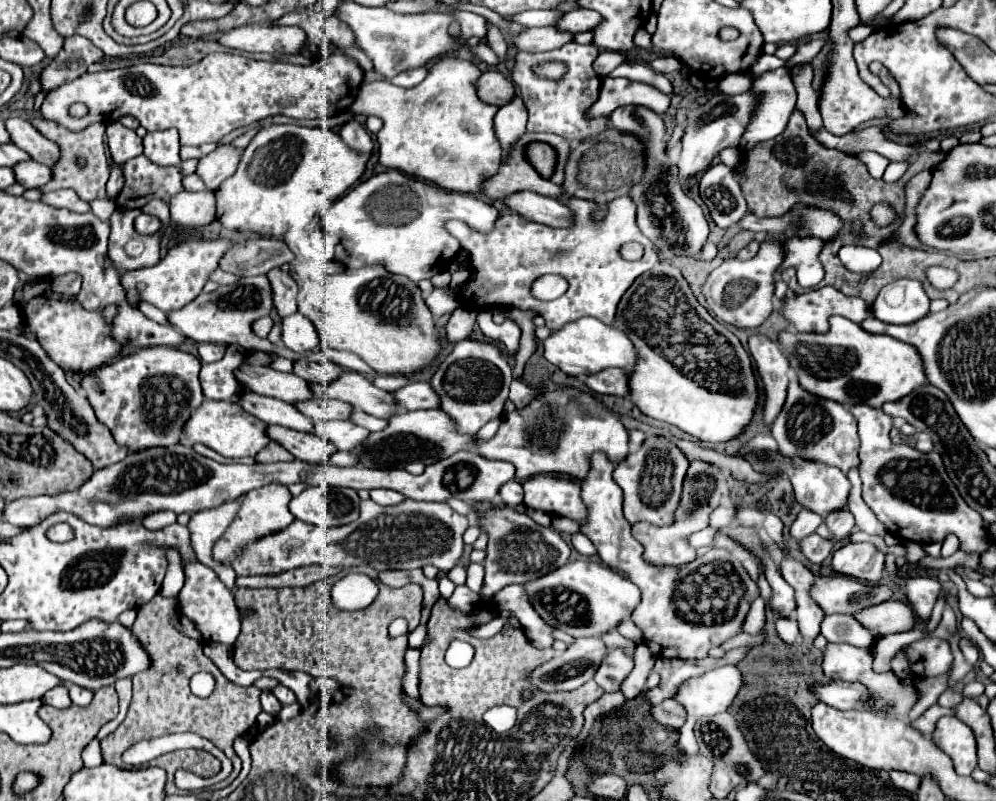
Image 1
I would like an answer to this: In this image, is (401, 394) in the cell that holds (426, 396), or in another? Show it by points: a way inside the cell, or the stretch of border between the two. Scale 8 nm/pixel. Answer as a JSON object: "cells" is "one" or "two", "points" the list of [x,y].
{"cells":"one","points":[[416,392]]}

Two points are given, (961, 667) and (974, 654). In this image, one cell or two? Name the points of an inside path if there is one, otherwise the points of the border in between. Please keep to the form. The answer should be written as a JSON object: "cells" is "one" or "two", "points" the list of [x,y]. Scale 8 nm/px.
{"cells":"two","points":[[962,636],[962,639],[959,642],[960,649],[966,661],[968,661],[968,663],[975,667]]}

